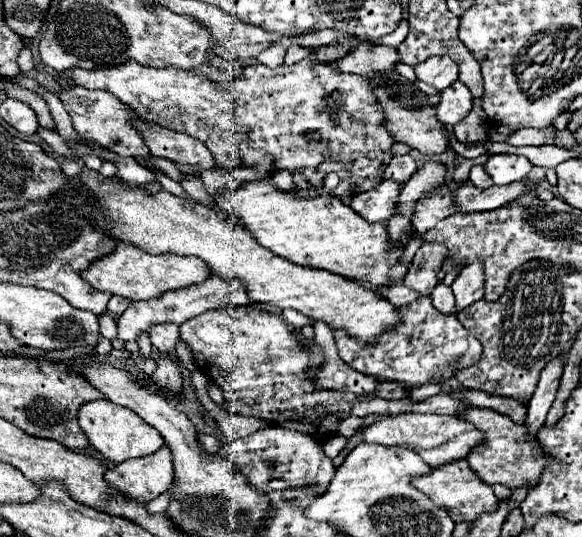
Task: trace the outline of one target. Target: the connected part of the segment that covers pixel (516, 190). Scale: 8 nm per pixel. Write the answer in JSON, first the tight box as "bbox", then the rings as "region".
{"bbox":[451,181,533,213],"region":[[[515,181],[515,183],[503,185],[503,187],[493,185],[489,189],[477,189],[475,185],[461,183],[451,193],[455,197],[457,211],[471,213],[471,211],[491,211],[491,209],[497,209],[497,207],[513,201],[521,193],[531,191],[531,189],[533,189],[531,181]]]}

